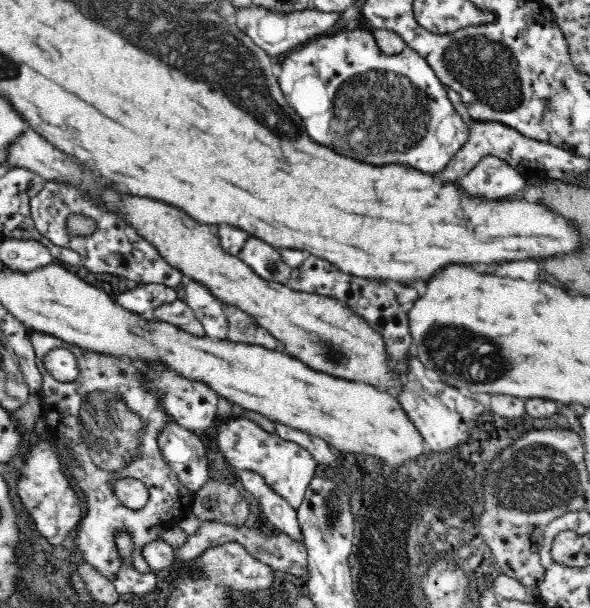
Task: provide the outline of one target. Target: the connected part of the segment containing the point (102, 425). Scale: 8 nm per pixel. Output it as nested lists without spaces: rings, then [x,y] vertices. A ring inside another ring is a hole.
[[[30,333],[30,341],[36,354],[36,365],[41,371],[43,382],[59,382],[45,367],[43,357],[49,354],[54,348],[65,348],[77,358],[80,376],[73,380],[73,384],[43,384],[39,394],[42,402],[41,415],[47,422],[47,430],[52,439],[65,439],[73,445],[73,457],[75,464],[67,464],[67,470],[71,472],[73,480],[81,488],[87,504],[87,514],[80,520],[79,526],[72,542],[84,556],[85,562],[89,563],[94,570],[97,570],[103,578],[110,582],[117,580],[117,574],[121,572],[124,558],[120,555],[116,536],[121,533],[129,533],[133,541],[131,550],[131,567],[138,570],[140,574],[151,572],[147,561],[141,557],[141,548],[149,542],[159,540],[161,532],[165,531],[173,522],[178,522],[187,514],[191,513],[193,493],[185,488],[175,472],[166,464],[161,450],[158,446],[157,436],[159,430],[172,418],[157,405],[157,399],[141,385],[137,369],[126,359],[118,358],[101,352],[91,351],[87,348],[80,348],[75,344],[69,344],[61,338],[52,334]],[[121,478],[135,478],[140,480],[148,490],[149,500],[144,508],[139,511],[129,510],[120,503],[118,497],[111,489],[112,481]]]

